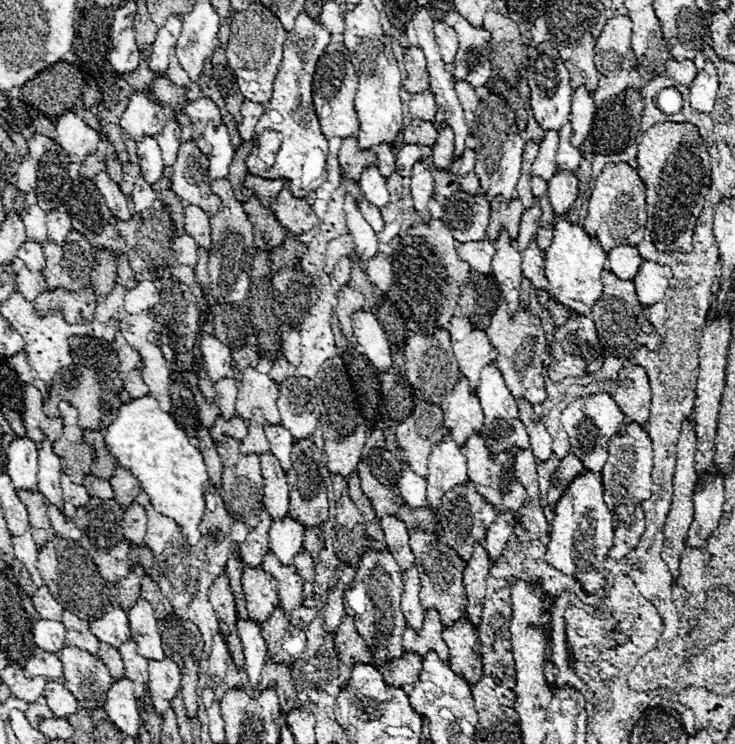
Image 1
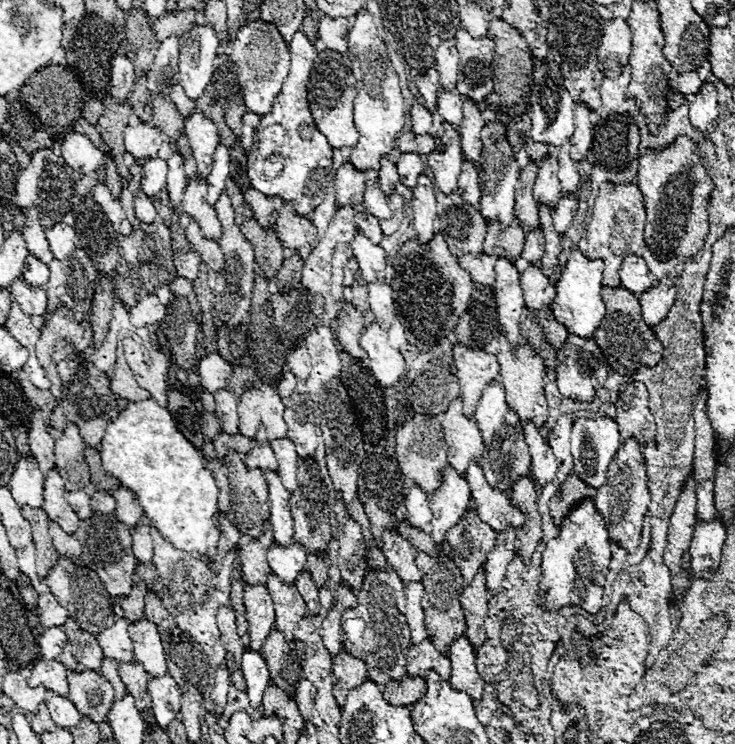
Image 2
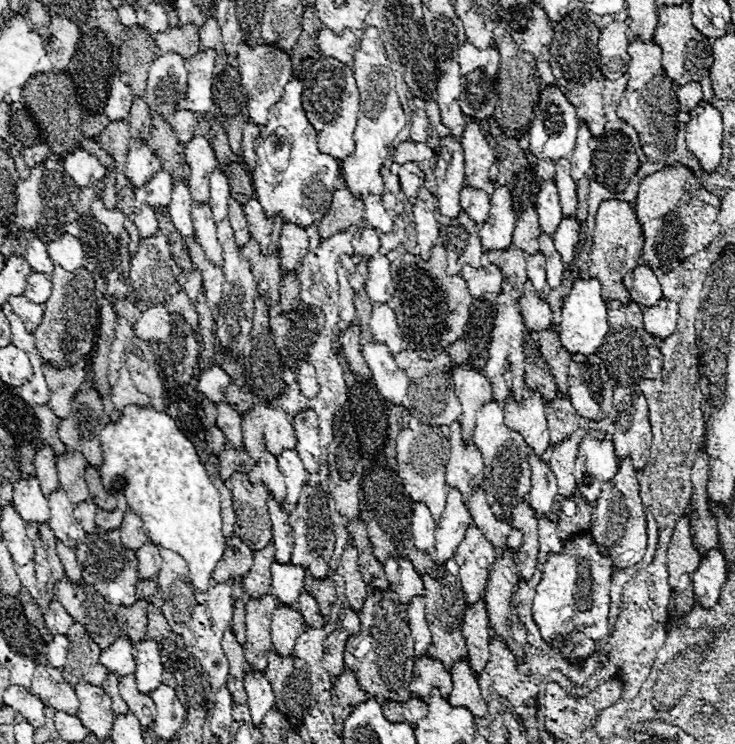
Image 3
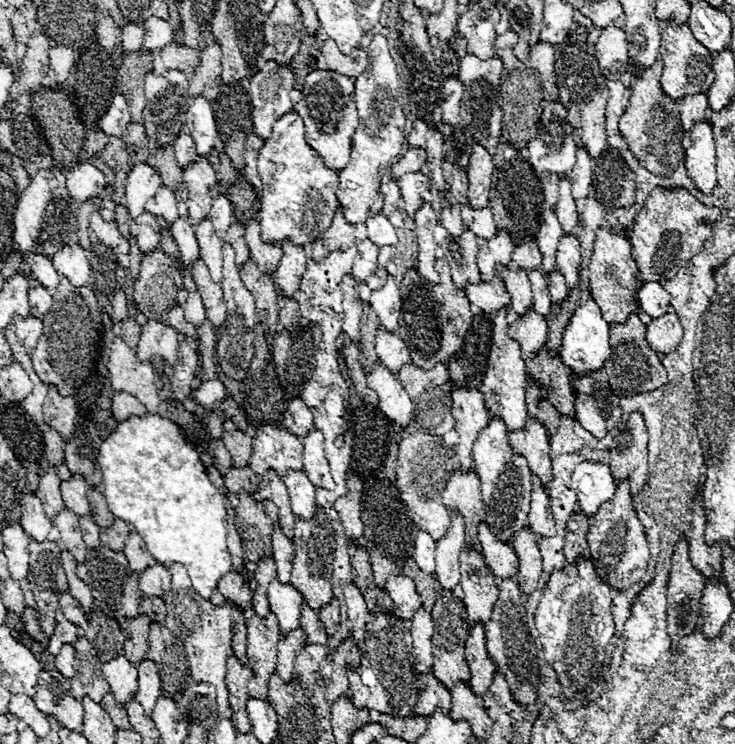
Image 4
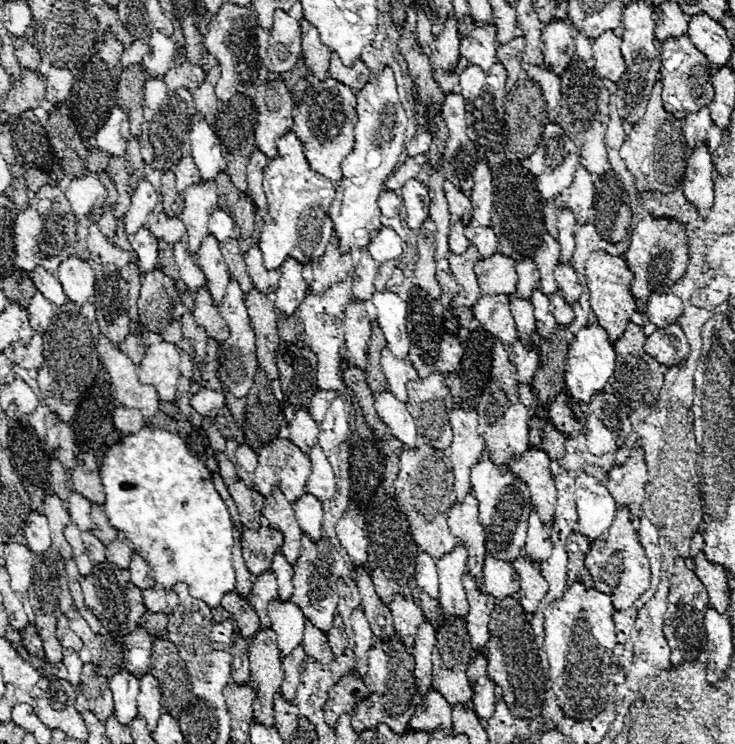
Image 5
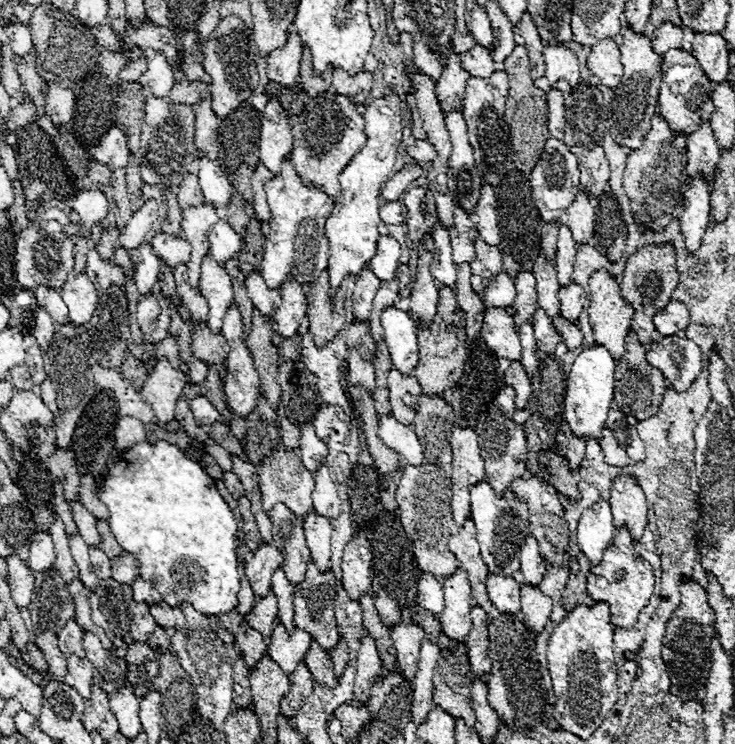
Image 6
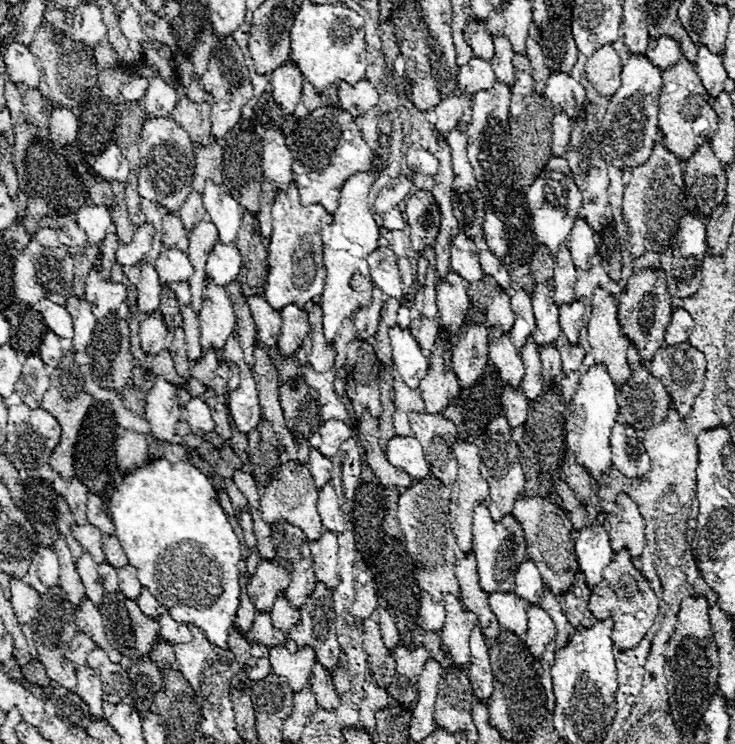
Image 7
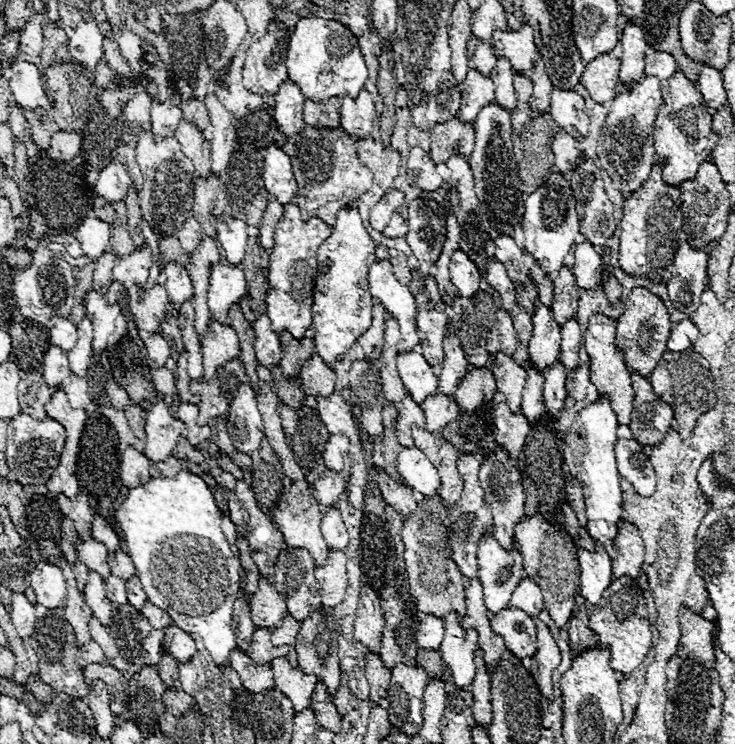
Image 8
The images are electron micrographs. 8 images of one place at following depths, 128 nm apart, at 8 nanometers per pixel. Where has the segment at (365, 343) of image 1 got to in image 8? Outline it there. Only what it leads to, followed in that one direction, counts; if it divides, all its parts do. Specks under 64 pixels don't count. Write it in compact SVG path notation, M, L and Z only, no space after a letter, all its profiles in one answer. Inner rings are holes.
M402 448L396 456L396 468L402 476L402 480L418 490L420 494L432 496L440 488L440 478L436 468L430 464L430 460L424 456L422 450L414 448Z

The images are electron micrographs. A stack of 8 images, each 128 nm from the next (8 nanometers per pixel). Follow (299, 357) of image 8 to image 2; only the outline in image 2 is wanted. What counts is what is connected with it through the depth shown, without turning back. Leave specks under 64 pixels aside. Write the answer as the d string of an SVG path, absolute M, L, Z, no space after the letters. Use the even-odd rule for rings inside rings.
M284 200L276 220L276 236L286 248L296 252L300 246L306 246L316 238L316 228L312 220L298 216L294 212L294 206L288 200Z

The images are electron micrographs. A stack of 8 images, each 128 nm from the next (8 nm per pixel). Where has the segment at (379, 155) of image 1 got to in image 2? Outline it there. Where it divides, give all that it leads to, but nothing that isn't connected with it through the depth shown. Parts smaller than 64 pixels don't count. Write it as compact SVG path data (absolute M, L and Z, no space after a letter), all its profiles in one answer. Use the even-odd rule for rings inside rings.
M382 156L382 160L380 160L378 182L380 182L382 192L384 192L386 196L390 196L392 190L394 190L394 186L400 182L400 176L398 176L398 172L396 172L396 164L390 162L388 156Z

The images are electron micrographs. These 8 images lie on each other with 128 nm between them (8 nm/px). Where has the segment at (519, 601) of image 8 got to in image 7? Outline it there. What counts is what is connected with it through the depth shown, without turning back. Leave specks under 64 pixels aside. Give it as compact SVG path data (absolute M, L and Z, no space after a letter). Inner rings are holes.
M530 558L522 560L522 564L520 564L518 572L516 572L516 582L514 584L516 584L514 592L522 600L526 600L530 604L540 602L540 598L544 594L544 582L542 582L542 576L540 576L536 564Z

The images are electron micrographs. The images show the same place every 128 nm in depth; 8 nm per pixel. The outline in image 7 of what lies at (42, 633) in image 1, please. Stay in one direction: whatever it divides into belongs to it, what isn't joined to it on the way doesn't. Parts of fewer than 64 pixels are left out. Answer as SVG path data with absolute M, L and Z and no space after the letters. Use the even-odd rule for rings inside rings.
M74 666L76 668L76 678L78 678L78 684L74 688L74 692L78 696L82 696L82 700L88 704L90 712L94 718L100 718L104 714L102 710L102 680L100 676L90 668L90 666Z

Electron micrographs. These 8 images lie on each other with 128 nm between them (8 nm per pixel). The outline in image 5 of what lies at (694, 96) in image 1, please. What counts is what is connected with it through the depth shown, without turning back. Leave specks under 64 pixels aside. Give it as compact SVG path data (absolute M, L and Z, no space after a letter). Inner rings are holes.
M706 144L690 152L682 188L686 198L698 206L700 216L706 218L710 206L714 204L714 164Z

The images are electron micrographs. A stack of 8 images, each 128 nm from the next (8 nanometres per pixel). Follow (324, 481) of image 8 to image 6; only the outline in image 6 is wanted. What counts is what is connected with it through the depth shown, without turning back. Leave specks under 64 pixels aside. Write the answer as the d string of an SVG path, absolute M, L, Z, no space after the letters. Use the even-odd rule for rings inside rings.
M306 422L300 430L300 460L302 464L310 470L310 472L316 472L316 468L324 462L326 458L326 444L316 436L314 432L314 426L310 422Z

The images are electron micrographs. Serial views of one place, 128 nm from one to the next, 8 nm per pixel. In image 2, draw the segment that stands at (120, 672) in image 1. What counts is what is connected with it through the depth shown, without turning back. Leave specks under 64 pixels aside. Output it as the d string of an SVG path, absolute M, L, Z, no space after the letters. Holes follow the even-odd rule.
M104 658L100 672L102 672L104 678L110 680L110 684L112 684L114 692L116 692L116 698L122 698L124 692L126 692L126 688L124 688L124 684L122 684L120 674L118 674L118 662L116 662L116 660L110 660L110 658Z

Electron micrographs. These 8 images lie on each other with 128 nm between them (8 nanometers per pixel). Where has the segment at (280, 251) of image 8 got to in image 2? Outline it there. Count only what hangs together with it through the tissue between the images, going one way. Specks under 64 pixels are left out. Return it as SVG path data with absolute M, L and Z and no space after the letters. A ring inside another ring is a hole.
M296 32L292 42L288 44L290 50L290 72L282 84L282 90L272 102L272 110L262 116L256 128L256 144L248 152L248 178L250 186L264 192L266 196L280 196L294 204L294 210L300 216L308 216L322 200L324 192L334 180L332 166L332 146L328 144L326 136L316 128L310 108L308 108L308 76L318 54L316 44L304 34ZM268 126L280 128L280 132L268 132Z

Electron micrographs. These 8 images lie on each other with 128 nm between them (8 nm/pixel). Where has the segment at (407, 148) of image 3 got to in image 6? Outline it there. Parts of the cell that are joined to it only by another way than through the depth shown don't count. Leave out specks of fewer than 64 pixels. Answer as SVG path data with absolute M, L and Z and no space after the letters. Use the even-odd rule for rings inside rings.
M408 164L404 166L398 174L394 174L380 190L382 200L392 202L392 200L400 200L402 194L412 186L412 182L420 176L420 168L416 164Z

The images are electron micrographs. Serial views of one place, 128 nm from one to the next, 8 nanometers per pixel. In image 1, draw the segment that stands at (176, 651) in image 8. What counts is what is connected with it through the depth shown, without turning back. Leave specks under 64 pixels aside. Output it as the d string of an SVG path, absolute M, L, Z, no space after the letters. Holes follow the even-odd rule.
M134 502L130 508L124 510L124 520L122 520L122 528L126 538L136 544L142 546L144 544L144 536L146 536L146 510Z

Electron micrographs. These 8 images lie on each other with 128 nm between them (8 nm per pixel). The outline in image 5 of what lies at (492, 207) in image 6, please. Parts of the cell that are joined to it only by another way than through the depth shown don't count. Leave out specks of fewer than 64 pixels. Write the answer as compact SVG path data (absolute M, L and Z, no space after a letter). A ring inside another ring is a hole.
M478 160L474 170L474 188L470 194L472 200L472 220L480 226L492 224L492 172L486 160Z

